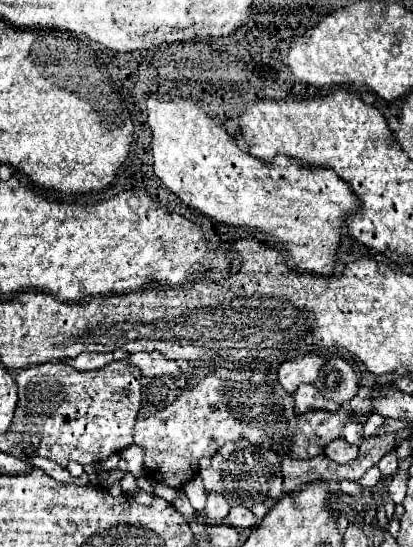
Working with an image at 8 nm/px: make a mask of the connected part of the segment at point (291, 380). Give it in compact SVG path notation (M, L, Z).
M314 354L284 362L278 370L278 382L282 384L282 388L288 394L292 394L292 390L296 390L304 382L314 384L322 364L324 364L324 360L320 356L314 356Z

